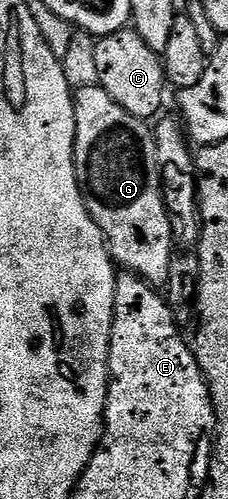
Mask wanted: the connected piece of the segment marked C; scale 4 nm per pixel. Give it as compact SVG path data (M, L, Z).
M125 28L99 39L94 48L94 57L98 67L99 86L130 117L152 120L152 117L155 119L161 113L160 105L164 102L164 90L166 91L164 60L149 48L136 30Z

